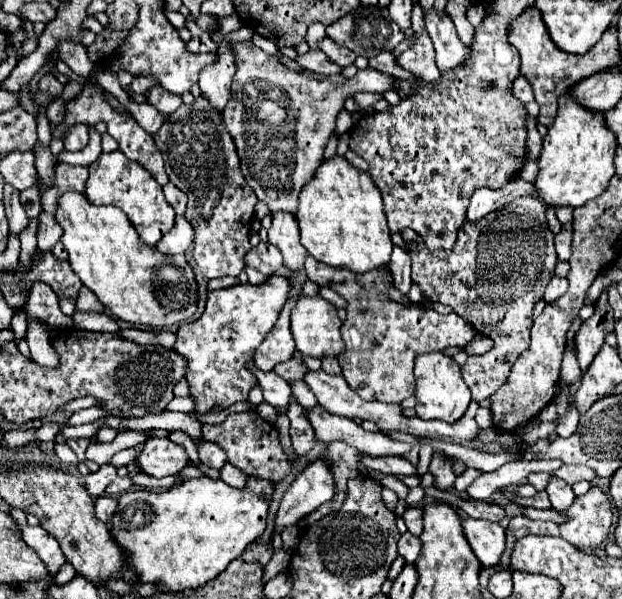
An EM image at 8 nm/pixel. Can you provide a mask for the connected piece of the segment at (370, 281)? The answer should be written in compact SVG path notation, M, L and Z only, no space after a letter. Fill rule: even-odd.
M307 257L305 271L317 285L331 287L347 301L347 319L341 327L345 353L337 357L347 385L365 401L401 403L415 393L413 361L419 353L443 351L455 345L467 345L475 331L457 313L441 315L423 305L395 303L389 297L393 289L393 273L389 267L371 269L369 273L349 273L349 269L333 269Z

